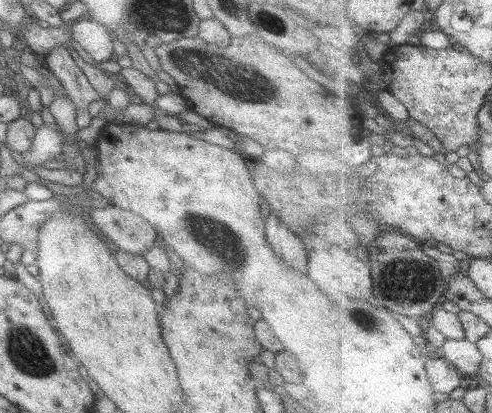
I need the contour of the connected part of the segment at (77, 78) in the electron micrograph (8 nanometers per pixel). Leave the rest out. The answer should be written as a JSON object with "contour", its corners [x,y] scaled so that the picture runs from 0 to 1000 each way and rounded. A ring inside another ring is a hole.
{"contour":[[[108,116],[89,138],[89,150],[122,196],[132,232],[150,249],[159,310],[177,310],[185,293],[175,266],[179,254],[189,245],[217,245],[217,232],[207,237],[185,213],[165,169],[150,155],[136,116]]]}

